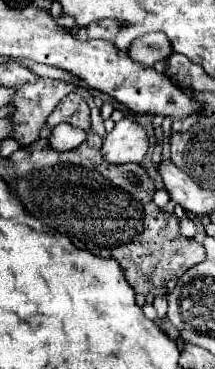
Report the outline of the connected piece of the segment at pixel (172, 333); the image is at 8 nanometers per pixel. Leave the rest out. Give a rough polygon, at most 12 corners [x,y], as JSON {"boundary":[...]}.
{"boundary":[[160,318],[162,332],[170,340],[180,340],[180,330],[166,318]]}

